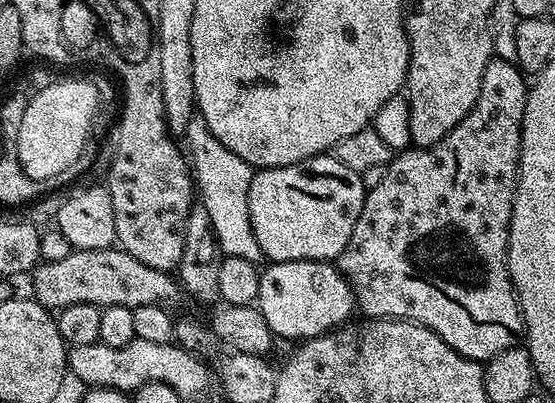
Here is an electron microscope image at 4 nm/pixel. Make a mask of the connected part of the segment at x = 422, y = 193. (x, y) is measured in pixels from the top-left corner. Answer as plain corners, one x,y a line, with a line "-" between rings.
491,59
472,111
440,143
426,149
401,150
381,170
382,178
369,186
352,239
336,259
354,290
357,308
363,309
367,318
415,321
440,335
460,355
479,363
515,348
523,340
522,310
514,296
506,252
527,92
527,78
515,62

